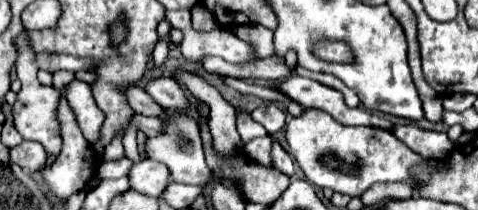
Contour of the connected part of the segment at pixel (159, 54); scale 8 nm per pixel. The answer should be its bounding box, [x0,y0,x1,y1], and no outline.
[154,33,170,67]

